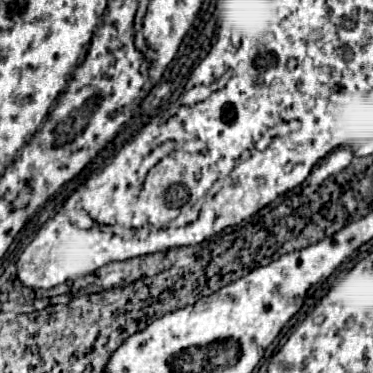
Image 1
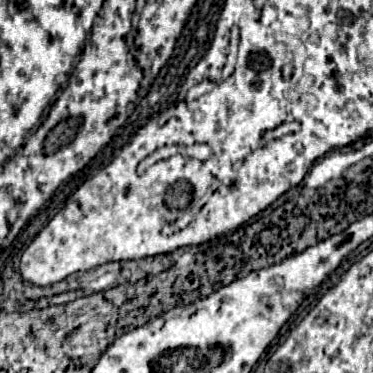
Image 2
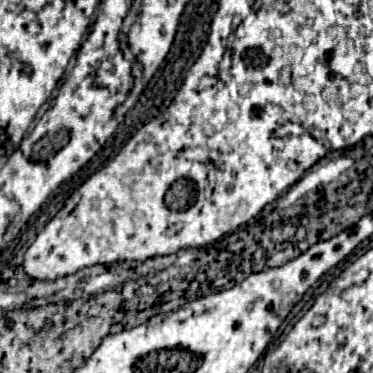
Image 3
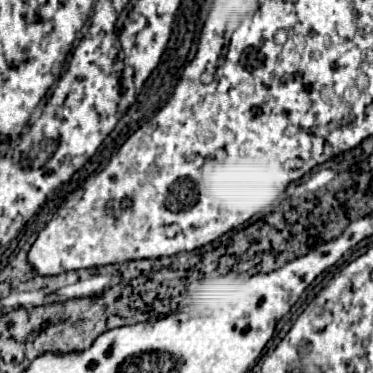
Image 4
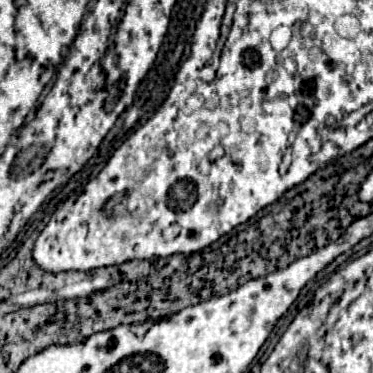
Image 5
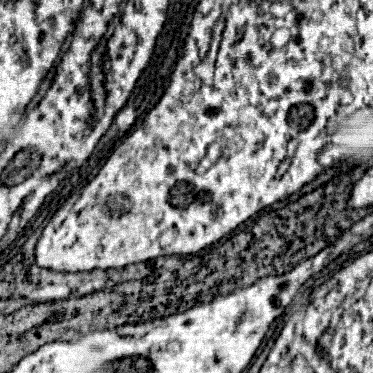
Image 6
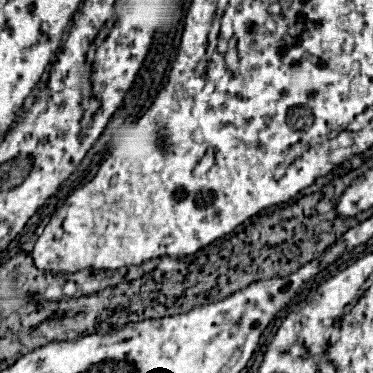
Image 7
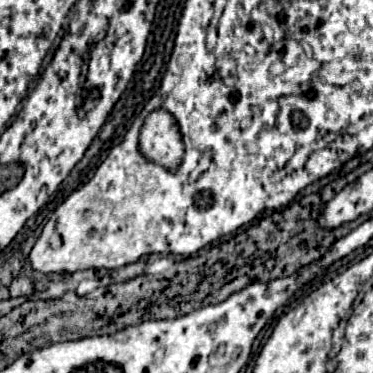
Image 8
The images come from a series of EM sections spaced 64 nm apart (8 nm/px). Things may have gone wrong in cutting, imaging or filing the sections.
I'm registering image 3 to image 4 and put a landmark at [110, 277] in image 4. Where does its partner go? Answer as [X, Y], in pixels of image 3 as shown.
[110, 277]

